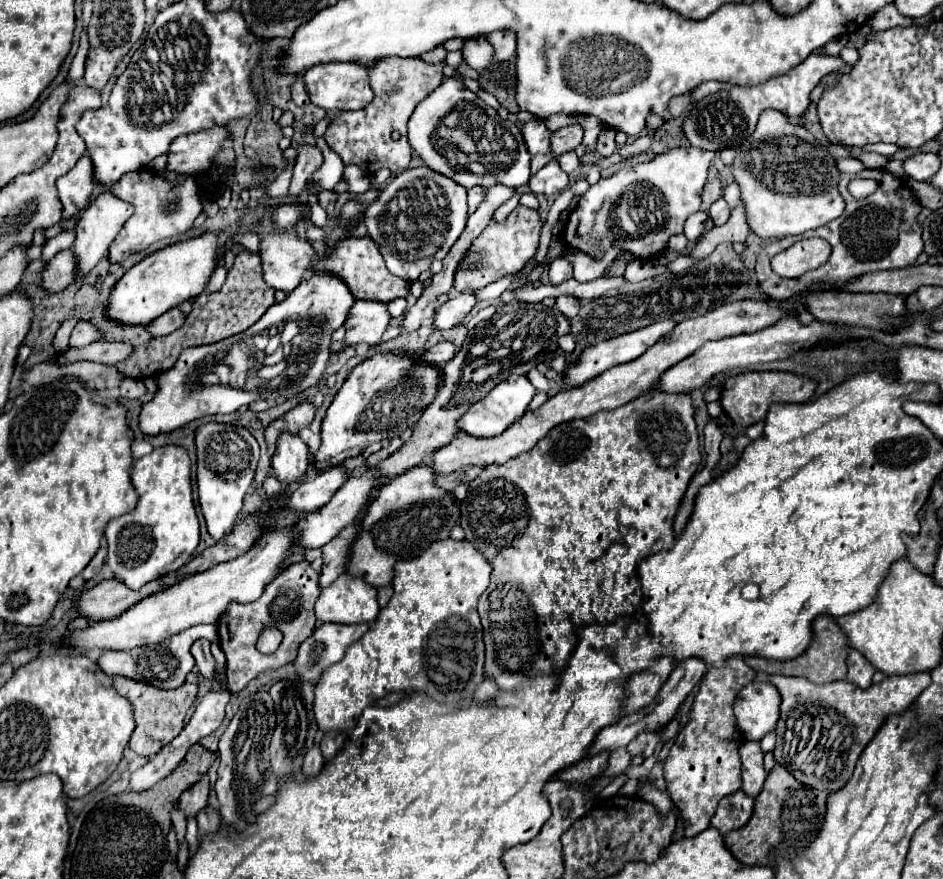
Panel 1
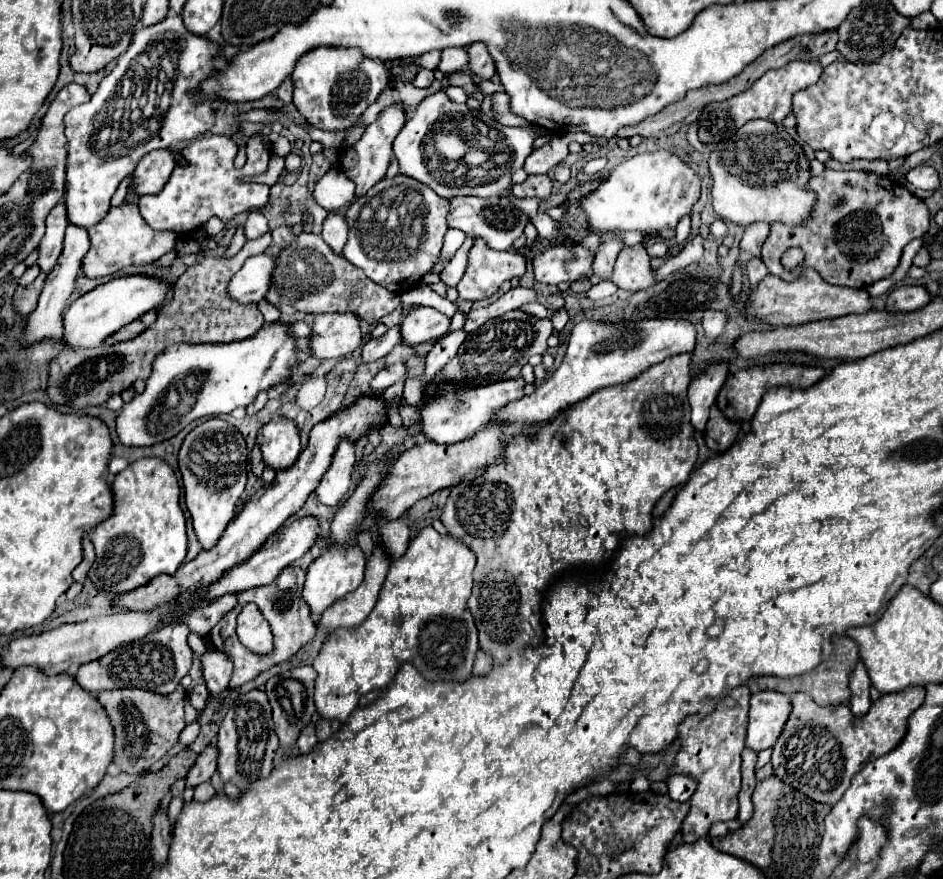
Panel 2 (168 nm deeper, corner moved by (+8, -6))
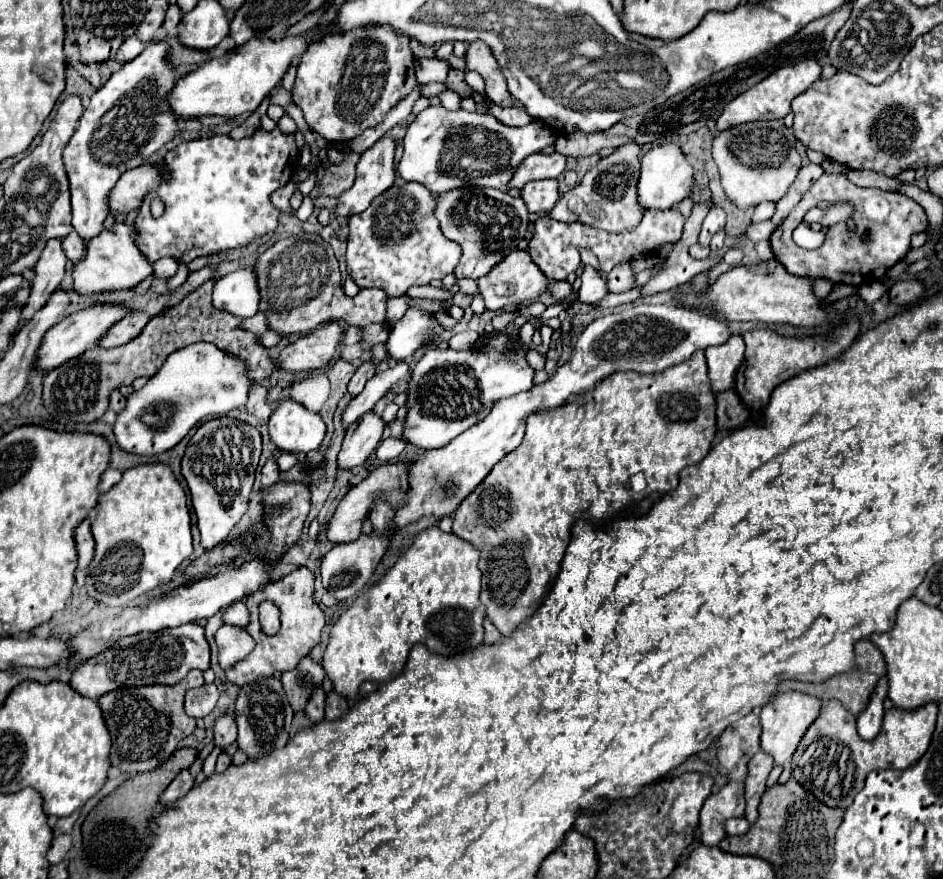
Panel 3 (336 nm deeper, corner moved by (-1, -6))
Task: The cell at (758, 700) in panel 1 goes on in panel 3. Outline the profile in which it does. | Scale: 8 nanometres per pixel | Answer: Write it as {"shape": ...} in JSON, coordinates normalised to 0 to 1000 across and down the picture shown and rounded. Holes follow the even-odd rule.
{"shape":[[[823,788],[808,807],[806,807],[807,837],[806,850],[812,857],[817,857],[823,866],[823,870],[831,870],[840,857],[844,854],[844,848],[848,845],[859,823],[867,816],[867,809],[872,804],[872,797],[853,788]]]}

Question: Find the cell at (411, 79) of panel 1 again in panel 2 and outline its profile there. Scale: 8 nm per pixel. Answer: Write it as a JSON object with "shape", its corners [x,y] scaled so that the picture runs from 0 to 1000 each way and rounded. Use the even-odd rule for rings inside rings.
{"shape":[[[415,119],[410,122],[402,133],[400,138],[396,138],[393,142],[389,142],[389,149],[385,151],[385,156],[374,165],[374,167],[368,167],[362,172],[362,179],[359,179],[359,190],[362,195],[379,210],[376,215],[376,224],[385,224],[400,206],[404,206],[410,197],[410,190],[413,190],[413,181],[417,176],[417,160],[419,156],[423,154],[423,149],[427,147],[427,140],[429,140],[429,129],[423,119]]]}

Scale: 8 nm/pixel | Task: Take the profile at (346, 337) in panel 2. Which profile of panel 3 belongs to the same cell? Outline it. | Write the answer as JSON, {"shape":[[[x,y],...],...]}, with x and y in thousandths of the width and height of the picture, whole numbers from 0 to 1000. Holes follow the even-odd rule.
{"shape":[[[348,365],[335,377],[320,381],[312,390],[303,392],[297,402],[295,415],[303,422],[322,422],[322,420],[341,420],[352,413],[356,397],[365,388],[367,377],[361,367]]]}

